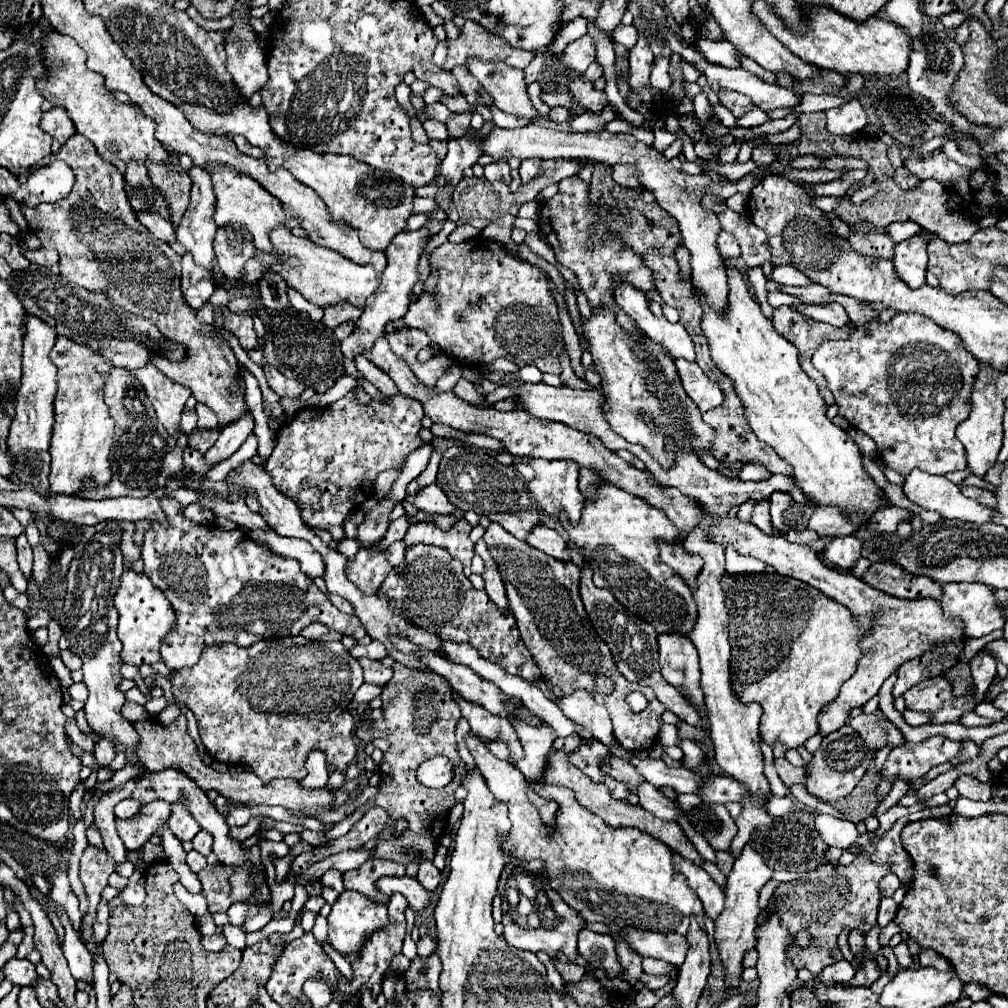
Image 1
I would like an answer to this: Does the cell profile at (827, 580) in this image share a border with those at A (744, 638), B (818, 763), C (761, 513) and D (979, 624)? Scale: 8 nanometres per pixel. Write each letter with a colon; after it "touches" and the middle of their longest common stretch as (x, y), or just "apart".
A: touches (852, 613)
B: touches (835, 731)
C: touches (762, 530)
D: touches (953, 617)

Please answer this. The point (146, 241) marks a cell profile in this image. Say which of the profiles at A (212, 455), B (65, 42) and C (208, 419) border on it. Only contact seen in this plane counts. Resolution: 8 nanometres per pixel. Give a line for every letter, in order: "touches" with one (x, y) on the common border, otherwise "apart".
A: touches (235, 419)
B: touches (94, 147)
C: touches (212, 411)

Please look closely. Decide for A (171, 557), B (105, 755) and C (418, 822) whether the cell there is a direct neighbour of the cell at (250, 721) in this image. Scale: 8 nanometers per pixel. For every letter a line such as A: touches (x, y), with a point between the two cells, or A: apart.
A: touches (237, 646)
B: apart
C: touches (353, 732)

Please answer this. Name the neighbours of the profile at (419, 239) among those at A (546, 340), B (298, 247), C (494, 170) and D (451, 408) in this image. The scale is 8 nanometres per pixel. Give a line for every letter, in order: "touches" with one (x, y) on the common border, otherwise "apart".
A: touches (406, 310)
B: touches (372, 292)
C: apart
D: touches (372, 342)

